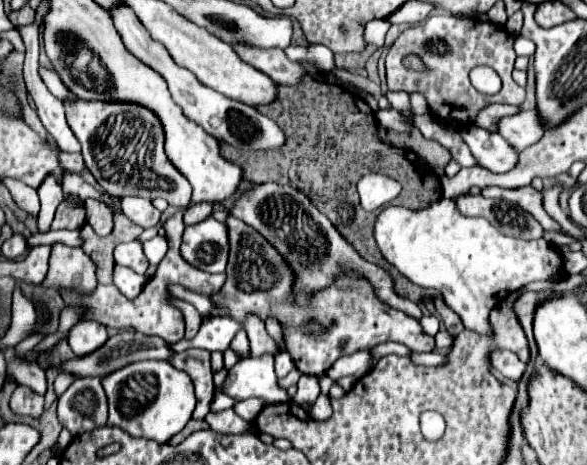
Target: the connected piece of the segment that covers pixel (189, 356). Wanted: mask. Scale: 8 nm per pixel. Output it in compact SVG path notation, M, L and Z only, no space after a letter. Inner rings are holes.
M187 349L183 353L171 355L167 361L173 367L185 371L193 379L195 397L197 397L197 407L193 411L193 419L203 419L211 411L211 401L215 395L213 373L211 373L211 365L209 365L209 351Z

